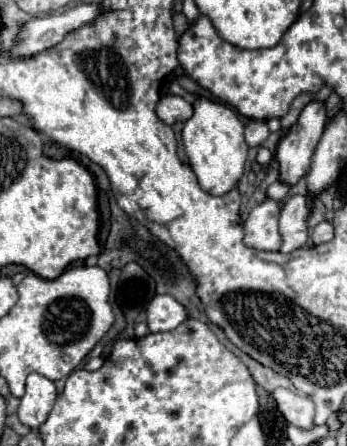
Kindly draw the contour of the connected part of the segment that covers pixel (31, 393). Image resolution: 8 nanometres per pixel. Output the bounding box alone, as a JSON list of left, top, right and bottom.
[17,373,57,429]

